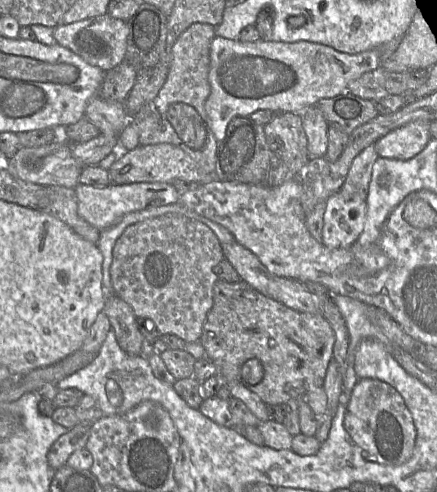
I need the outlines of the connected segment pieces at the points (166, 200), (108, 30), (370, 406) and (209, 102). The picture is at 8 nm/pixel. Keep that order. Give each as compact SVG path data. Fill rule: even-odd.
M139 182L126 185L110 184L105 187L93 187L79 183L74 189L78 202L78 215L99 231L113 226L127 213L147 207L174 204L181 196L172 183Z
M108 13L54 27L54 38L59 45L70 49L89 64L97 66L105 72L125 61L127 36L127 22L113 18Z
M374 379L357 380L348 398L344 428L362 450L365 459L383 465L397 466L411 457L416 440L412 414L401 394L389 383Z
M216 36L210 46L211 93L205 102L216 140L221 142L225 138L228 124L234 117L249 116L263 109L276 113L302 113L322 99L349 91L350 82L381 68L383 61L397 50L400 43L391 41L375 49L348 54L309 41L286 43L261 39L241 42Z

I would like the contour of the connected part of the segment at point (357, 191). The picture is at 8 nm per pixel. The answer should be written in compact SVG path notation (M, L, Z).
M376 143L365 148L352 162L341 193L353 199L366 200L369 192L373 166L382 158L379 156Z

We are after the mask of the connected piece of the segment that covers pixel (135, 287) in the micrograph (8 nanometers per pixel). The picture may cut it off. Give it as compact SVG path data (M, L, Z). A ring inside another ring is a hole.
M167 213L155 218L143 220L133 225L128 226L117 239L112 253L112 264L110 267L110 275L112 286L115 294L124 300L132 308L135 316L139 318L151 319L162 336L177 336L185 342L198 342L203 333L203 326L209 311L214 302L214 285L219 279L214 272L214 267L223 259L224 251L222 245L215 233L204 223L190 219L184 215L177 213Z

